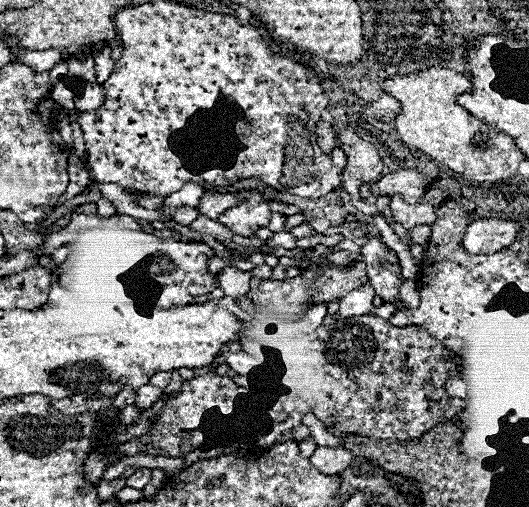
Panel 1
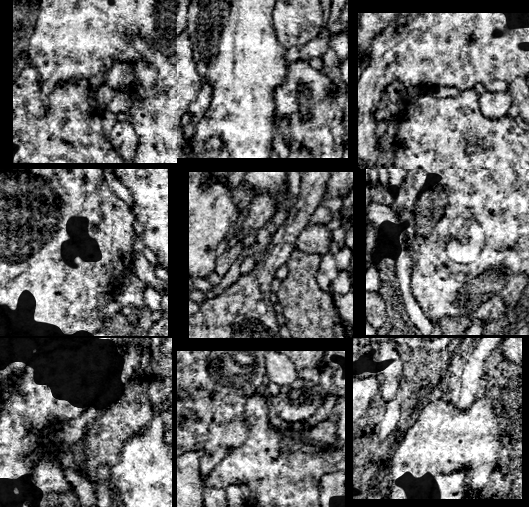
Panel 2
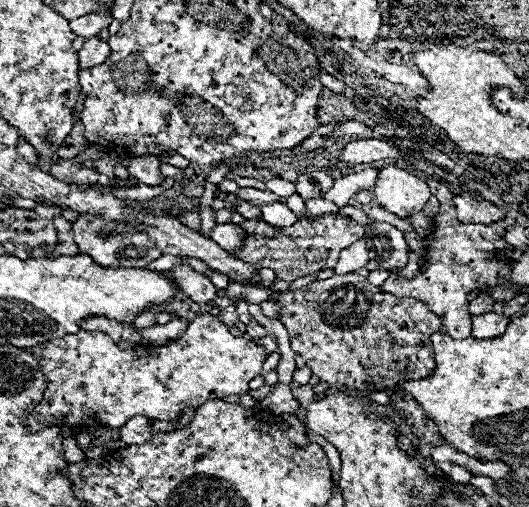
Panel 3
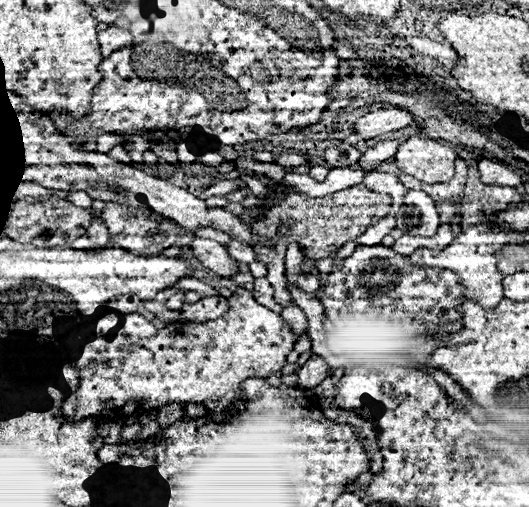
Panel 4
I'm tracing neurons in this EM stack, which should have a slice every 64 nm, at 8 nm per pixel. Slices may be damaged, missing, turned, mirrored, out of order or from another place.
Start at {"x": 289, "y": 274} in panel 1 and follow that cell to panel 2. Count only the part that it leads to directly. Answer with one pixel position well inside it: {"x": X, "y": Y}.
{"x": 326, "y": 272}

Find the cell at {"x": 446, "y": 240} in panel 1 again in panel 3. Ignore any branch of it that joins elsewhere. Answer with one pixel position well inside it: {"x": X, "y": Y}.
{"x": 461, "y": 256}

